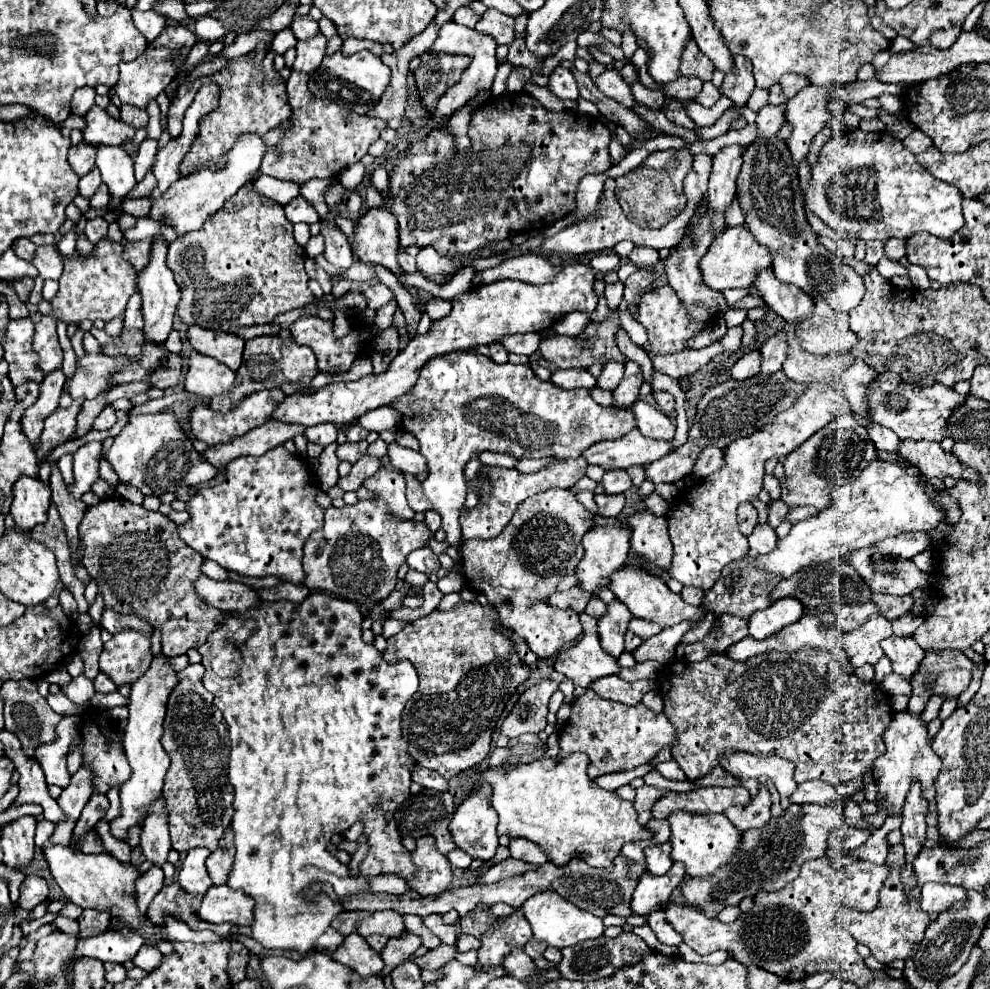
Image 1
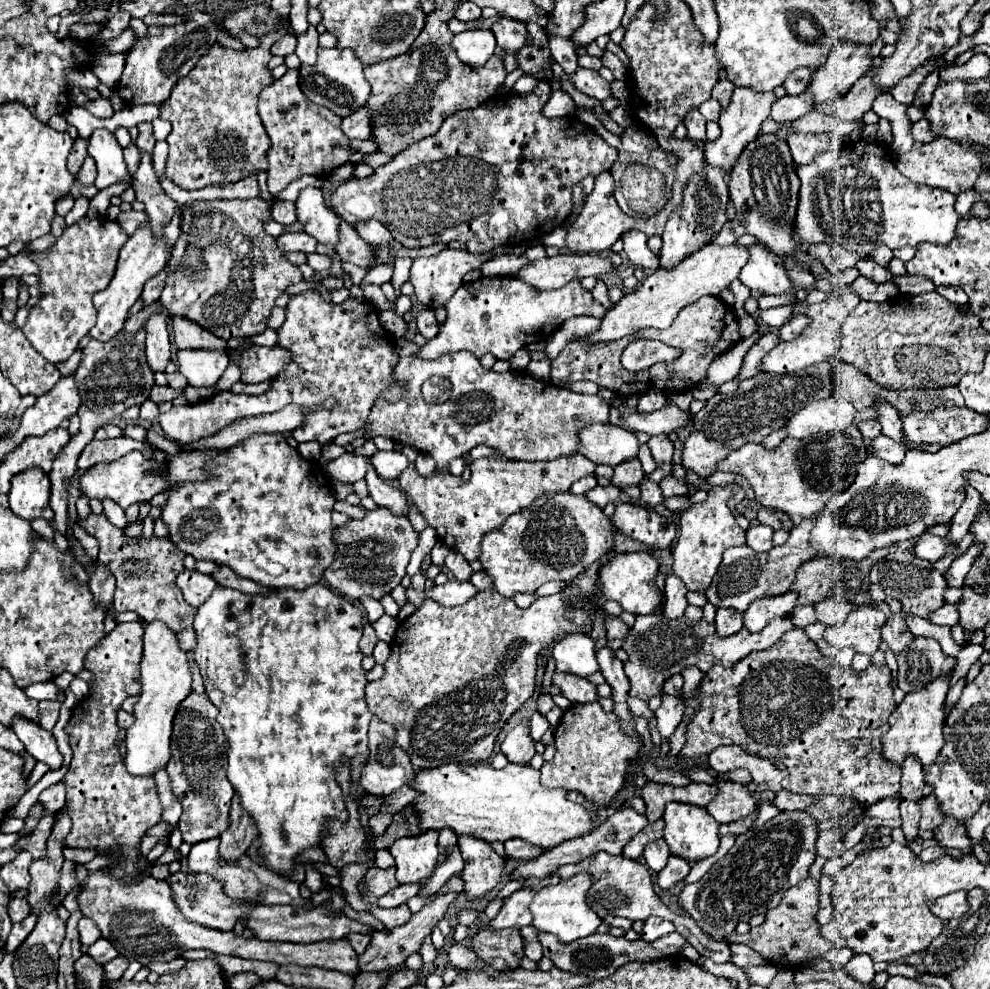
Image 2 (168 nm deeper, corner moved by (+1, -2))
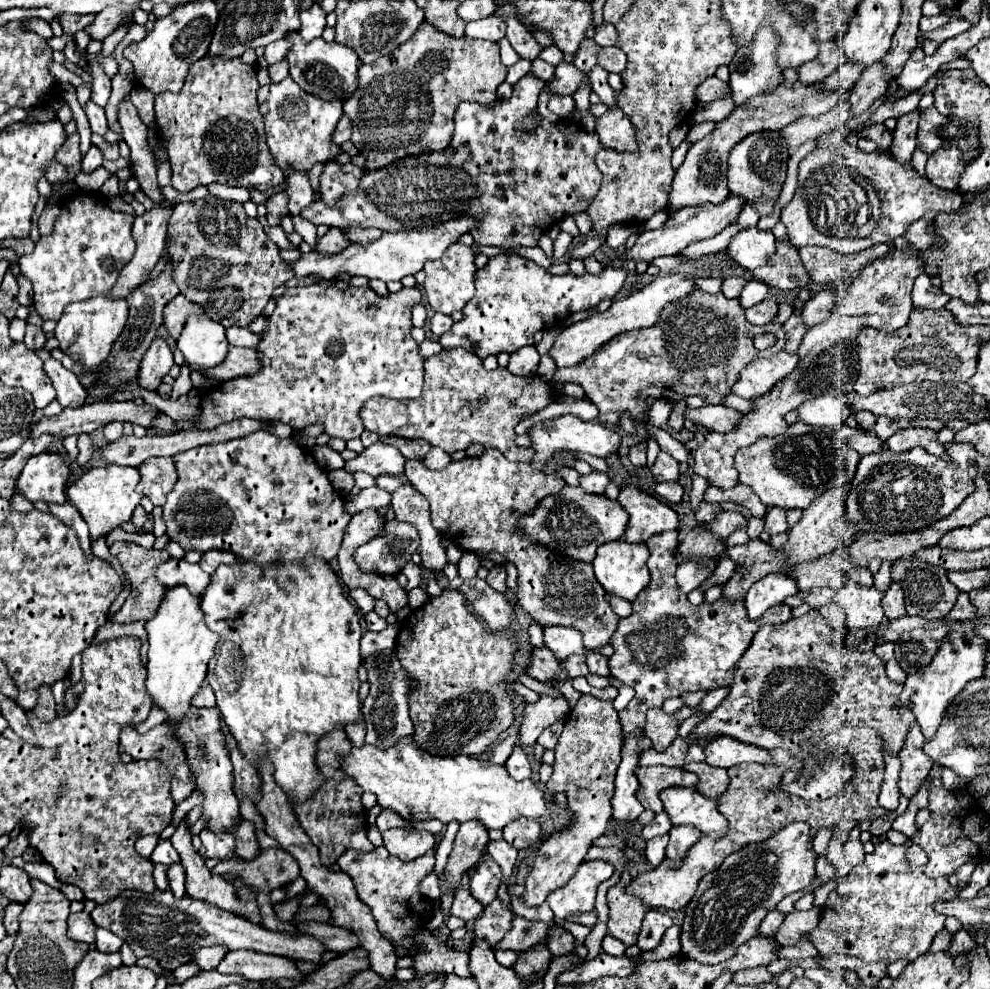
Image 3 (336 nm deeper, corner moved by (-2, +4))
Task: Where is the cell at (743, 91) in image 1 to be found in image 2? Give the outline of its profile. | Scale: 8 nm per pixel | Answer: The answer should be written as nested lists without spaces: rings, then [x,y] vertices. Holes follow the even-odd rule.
[[[720,80],[720,82],[716,82],[716,86],[712,88],[712,98],[718,100],[722,106],[726,106],[726,104],[730,102],[732,90],[734,90],[734,84],[732,84],[730,80]]]

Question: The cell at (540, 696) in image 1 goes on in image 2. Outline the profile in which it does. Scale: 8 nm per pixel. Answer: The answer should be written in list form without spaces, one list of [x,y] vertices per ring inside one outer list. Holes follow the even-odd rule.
[[[516,726],[512,728],[512,732],[506,736],[506,740],[502,742],[502,752],[508,758],[508,762],[512,764],[530,764],[532,756],[536,754],[534,750],[534,740],[530,738],[530,726]]]

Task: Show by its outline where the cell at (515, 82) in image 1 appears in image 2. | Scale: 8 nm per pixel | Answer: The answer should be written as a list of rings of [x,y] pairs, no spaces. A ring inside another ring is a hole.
[[[426,44],[424,48],[414,48],[402,56],[374,64],[374,78],[366,78],[372,92],[364,106],[370,110],[372,140],[378,152],[394,158],[410,144],[434,136],[454,112],[476,108],[492,98],[507,74],[504,62],[496,54],[482,68],[472,68],[456,56],[452,46],[436,44]]]

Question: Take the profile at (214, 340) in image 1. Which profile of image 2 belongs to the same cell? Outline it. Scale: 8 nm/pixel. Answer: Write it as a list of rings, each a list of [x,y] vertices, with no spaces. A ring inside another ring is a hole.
[[[172,316],[172,330],[178,348],[226,348],[226,340],[210,334],[184,316]]]

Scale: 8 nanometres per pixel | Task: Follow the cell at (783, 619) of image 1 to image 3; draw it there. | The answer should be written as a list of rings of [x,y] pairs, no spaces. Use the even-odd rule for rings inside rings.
[[[767,574],[765,578],[757,580],[745,596],[745,608],[749,612],[749,618],[751,620],[761,618],[771,606],[783,604],[785,598],[795,596],[797,592],[799,592],[797,582],[791,576]]]

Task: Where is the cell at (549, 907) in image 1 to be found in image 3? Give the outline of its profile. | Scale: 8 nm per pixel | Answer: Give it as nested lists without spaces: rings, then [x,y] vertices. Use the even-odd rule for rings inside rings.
[[[603,860],[583,862],[577,874],[561,888],[553,890],[545,900],[555,918],[565,922],[571,914],[585,914],[595,910],[595,892],[597,886],[613,876],[613,866]]]

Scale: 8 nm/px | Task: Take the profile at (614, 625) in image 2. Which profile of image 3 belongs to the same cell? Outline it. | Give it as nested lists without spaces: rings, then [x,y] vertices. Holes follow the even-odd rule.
[[[485,450],[481,456],[477,458],[465,458],[461,462],[451,462],[447,468],[443,470],[431,470],[425,466],[423,458],[413,458],[405,462],[405,478],[409,480],[409,484],[419,490],[431,506],[431,522],[433,528],[439,530],[443,536],[447,536],[451,540],[451,544],[461,546],[465,552],[471,554],[489,554],[489,552],[501,552],[511,564],[515,564],[515,568],[519,570],[519,592],[517,592],[517,602],[523,610],[527,610],[535,622],[539,622],[541,626],[567,626],[567,628],[575,628],[583,634],[583,642],[589,650],[593,648],[601,648],[605,644],[609,644],[609,638],[613,636],[613,630],[617,630],[617,622],[621,620],[617,614],[613,614],[609,602],[605,600],[605,590],[601,588],[601,584],[597,582],[591,564],[585,562],[577,562],[577,560],[569,560],[569,558],[561,558],[555,556],[553,552],[549,552],[547,548],[541,548],[541,544],[529,542],[527,538],[519,536],[515,530],[517,524],[517,516],[523,512],[529,512],[535,508],[535,504],[549,496],[549,494],[557,494],[565,482],[563,478],[557,474],[557,470],[571,466],[577,462],[579,458],[573,456],[571,452],[557,452],[557,456],[553,456],[541,470],[535,470],[531,464],[523,464],[523,462],[509,462],[499,450]],[[553,460],[557,460],[557,466],[551,474],[545,472],[545,466],[549,466]]]

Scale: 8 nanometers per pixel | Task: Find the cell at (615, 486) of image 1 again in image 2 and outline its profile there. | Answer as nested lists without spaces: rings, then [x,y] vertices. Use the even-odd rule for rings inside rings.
[[[626,460],[622,464],[618,464],[614,468],[614,476],[612,476],[612,484],[614,486],[624,486],[624,484],[634,484],[638,486],[640,480],[644,478],[644,470],[640,466],[640,460]]]

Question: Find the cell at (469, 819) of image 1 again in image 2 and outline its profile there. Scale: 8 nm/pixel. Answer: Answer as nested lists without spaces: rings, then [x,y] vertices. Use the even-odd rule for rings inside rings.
[[[460,836],[458,846],[466,862],[464,870],[460,872],[466,900],[480,900],[498,886],[504,858],[498,856],[488,842],[476,840],[472,836]]]

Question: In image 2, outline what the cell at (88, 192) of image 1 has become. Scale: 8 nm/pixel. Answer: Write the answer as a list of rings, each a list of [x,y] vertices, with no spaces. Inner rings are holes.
[[[86,156],[86,160],[84,160],[80,172],[76,174],[76,178],[78,178],[82,184],[86,184],[86,186],[90,186],[90,184],[96,180],[96,164],[94,164],[94,160],[92,160],[90,156]]]

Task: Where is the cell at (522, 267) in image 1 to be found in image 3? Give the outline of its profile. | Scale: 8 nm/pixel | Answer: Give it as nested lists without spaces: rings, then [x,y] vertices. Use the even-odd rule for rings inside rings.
[[[729,196],[723,204],[715,206],[715,204],[701,204],[701,206],[689,206],[689,208],[683,208],[679,214],[671,216],[669,220],[660,229],[644,231],[639,235],[634,246],[631,250],[625,250],[617,260],[607,260],[605,266],[613,266],[615,262],[633,262],[646,261],[651,262],[653,259],[661,256],[676,255],[687,248],[691,242],[699,242],[699,240],[705,240],[705,238],[711,238],[715,234],[719,234],[725,226],[729,226],[731,222],[737,220],[739,212],[741,212],[741,206],[745,204],[745,200],[741,196]]]

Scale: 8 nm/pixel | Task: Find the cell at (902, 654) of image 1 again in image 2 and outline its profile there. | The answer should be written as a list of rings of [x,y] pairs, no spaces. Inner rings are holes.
[[[892,614],[886,620],[886,624],[882,628],[882,640],[888,644],[888,648],[894,654],[902,652],[902,648],[906,648],[906,644],[910,644],[912,638],[914,638],[914,634],[908,630],[902,614]]]

